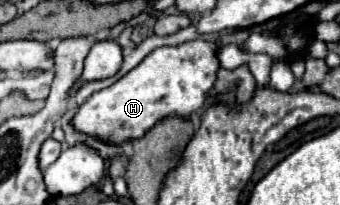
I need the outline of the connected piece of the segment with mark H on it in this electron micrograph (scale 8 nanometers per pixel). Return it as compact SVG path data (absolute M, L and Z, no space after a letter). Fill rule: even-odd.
M190 40L178 46L162 46L156 48L152 54L148 54L134 70L130 70L126 76L122 76L118 82L112 86L94 92L78 110L78 114L72 118L72 124L86 134L94 134L102 138L104 142L110 144L122 144L124 140L134 140L144 136L160 118L164 116L190 116L198 108L204 106L208 92L214 86L214 80L220 70L220 60L218 60L218 50L220 46L216 42L206 42L206 40Z

